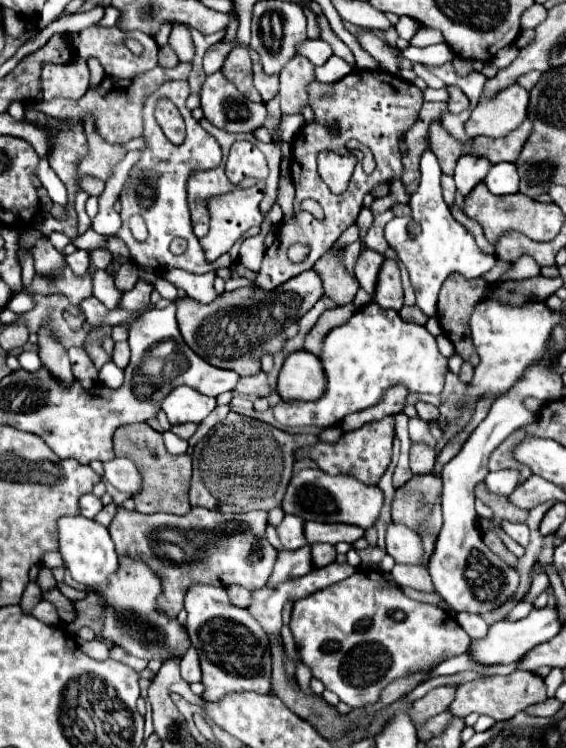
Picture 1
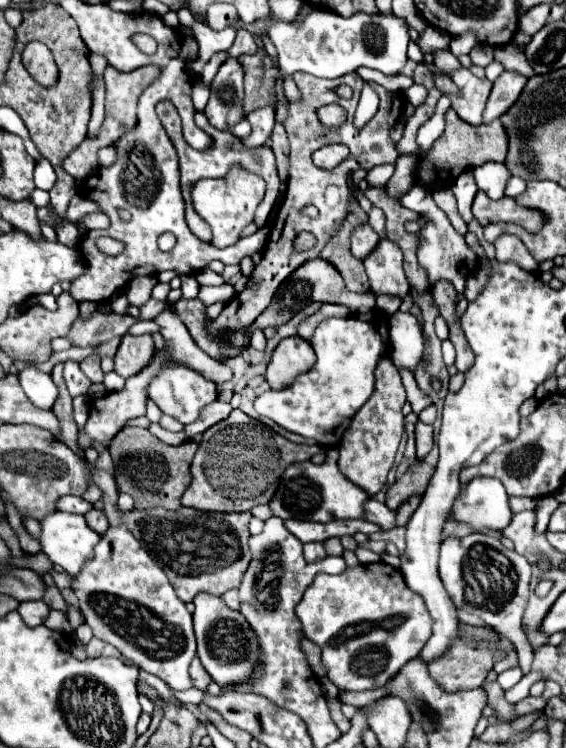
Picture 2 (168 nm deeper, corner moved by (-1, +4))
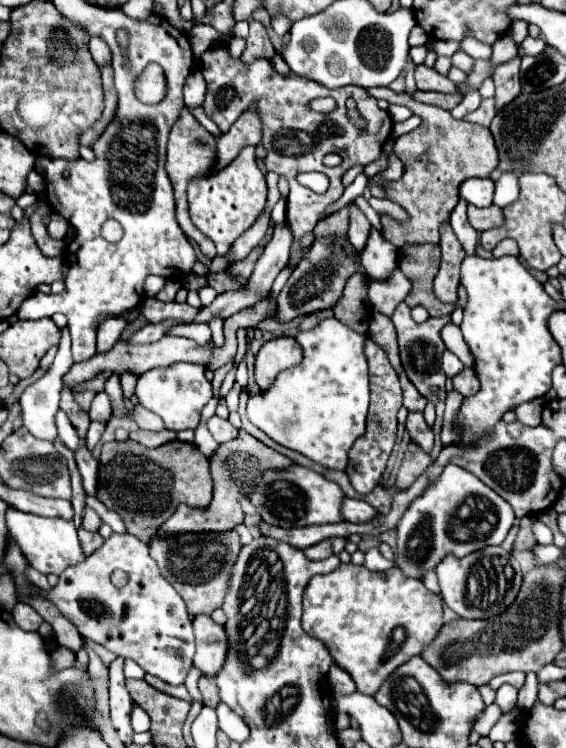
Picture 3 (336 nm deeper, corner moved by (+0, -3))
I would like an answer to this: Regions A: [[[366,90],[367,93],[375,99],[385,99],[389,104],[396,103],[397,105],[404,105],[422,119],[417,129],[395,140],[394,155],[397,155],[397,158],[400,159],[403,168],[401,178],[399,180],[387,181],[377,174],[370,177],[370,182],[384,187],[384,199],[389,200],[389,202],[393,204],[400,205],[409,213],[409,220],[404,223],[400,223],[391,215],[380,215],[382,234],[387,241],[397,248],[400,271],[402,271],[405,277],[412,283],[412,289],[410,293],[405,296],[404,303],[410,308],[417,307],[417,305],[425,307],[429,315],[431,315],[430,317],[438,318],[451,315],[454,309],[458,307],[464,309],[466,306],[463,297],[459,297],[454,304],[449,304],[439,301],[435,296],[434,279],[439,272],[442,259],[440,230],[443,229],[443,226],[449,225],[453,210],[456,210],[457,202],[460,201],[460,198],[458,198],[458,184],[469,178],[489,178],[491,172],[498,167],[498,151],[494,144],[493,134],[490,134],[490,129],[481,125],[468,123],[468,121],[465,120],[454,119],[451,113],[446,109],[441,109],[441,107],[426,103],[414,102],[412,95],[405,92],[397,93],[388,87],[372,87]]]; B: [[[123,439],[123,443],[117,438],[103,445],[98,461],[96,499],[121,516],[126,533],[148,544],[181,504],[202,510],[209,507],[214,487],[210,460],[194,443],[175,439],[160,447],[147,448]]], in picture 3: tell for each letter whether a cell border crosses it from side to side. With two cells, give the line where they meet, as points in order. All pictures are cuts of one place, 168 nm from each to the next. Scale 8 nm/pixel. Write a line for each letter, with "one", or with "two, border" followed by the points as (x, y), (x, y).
A: two, border (439, 246), (429, 244), (406, 245), (398, 250)
B: one

